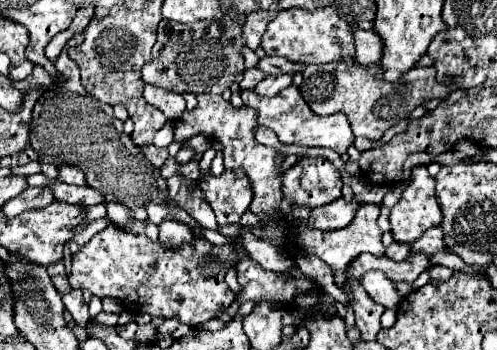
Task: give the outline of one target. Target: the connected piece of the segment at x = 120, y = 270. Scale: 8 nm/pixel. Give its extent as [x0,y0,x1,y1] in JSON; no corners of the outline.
[69,224,237,326]

